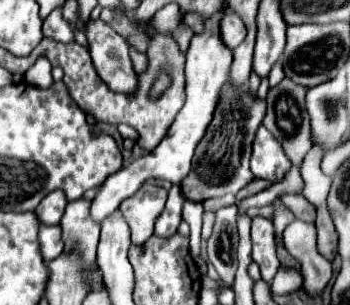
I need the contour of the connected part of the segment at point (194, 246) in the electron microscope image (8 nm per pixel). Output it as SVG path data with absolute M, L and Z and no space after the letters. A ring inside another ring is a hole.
M186 200L183 204L182 218L190 228L189 251L191 257L195 258L201 254L201 229L202 215L204 209L201 203Z

